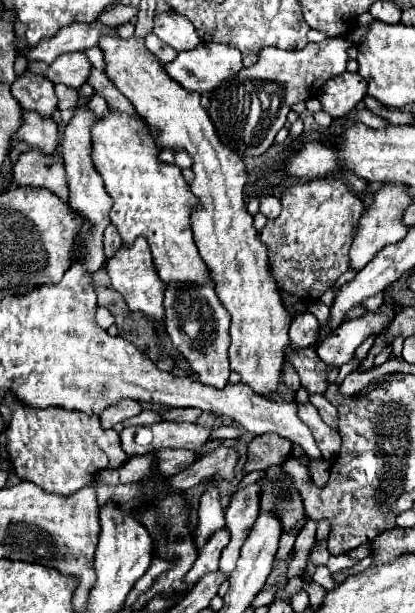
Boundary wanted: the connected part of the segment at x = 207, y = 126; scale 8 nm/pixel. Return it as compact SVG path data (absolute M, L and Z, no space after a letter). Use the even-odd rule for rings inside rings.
M104 35L98 47L104 51L106 59L104 73L136 107L138 115L150 127L158 149L186 151L194 161L192 171L196 177L190 189L198 197L200 207L192 215L192 231L198 253L214 277L216 295L232 315L230 369L258 395L270 397L278 389L284 349L290 343L288 327L292 319L280 301L280 291L270 273L268 249L258 239L252 215L246 211L246 165L218 139L210 115L202 107L202 97L174 83L170 75L166 75L162 63L146 51L142 39Z

